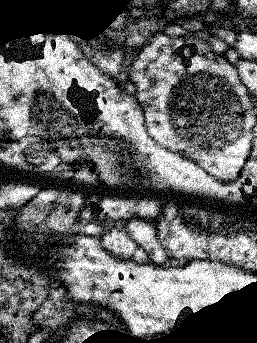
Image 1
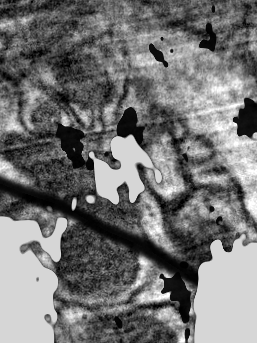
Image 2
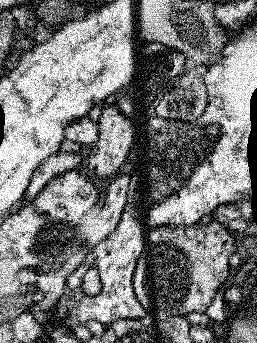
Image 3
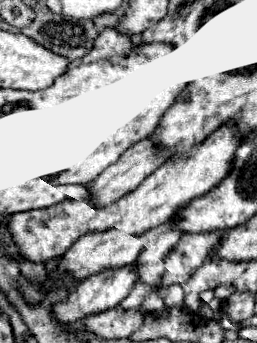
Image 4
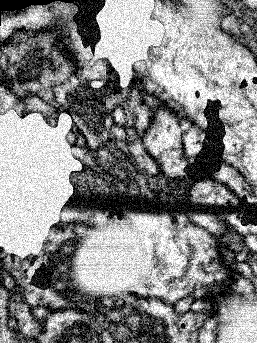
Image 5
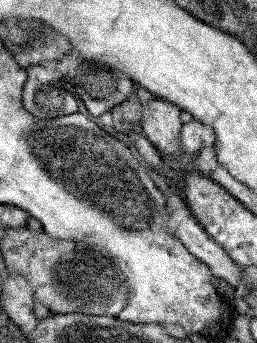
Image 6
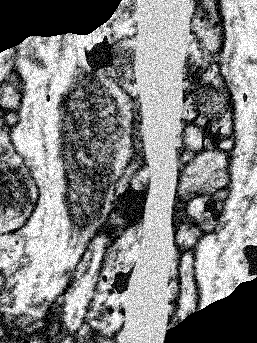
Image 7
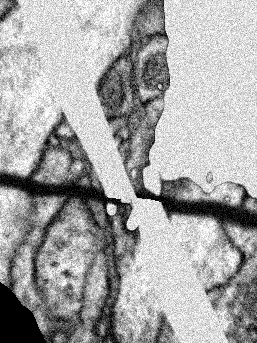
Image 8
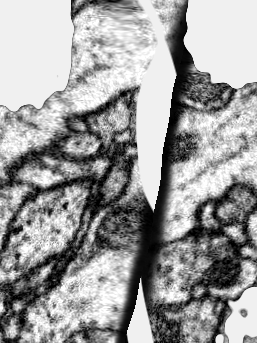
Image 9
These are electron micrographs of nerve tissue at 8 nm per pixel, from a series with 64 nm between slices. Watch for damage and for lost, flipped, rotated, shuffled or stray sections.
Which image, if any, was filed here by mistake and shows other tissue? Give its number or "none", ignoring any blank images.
4

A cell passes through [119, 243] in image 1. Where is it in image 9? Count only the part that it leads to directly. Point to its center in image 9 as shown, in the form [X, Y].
[82, 146]

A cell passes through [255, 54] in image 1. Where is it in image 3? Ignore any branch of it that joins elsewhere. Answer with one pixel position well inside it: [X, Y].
[201, 335]

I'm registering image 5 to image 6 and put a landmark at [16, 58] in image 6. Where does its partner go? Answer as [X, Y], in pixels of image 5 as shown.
[14, 88]

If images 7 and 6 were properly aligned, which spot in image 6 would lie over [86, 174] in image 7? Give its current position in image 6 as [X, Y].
[120, 191]

